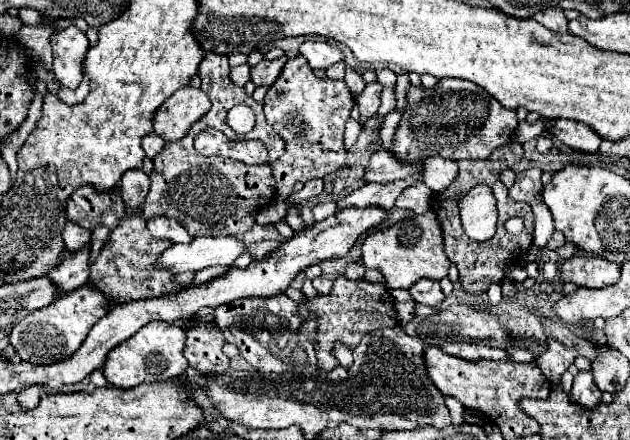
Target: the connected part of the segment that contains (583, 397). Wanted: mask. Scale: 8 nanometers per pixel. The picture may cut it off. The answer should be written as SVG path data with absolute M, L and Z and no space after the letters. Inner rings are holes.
M591 371L579 373L573 381L573 389L569 393L569 399L577 405L581 405L583 409L595 409L601 403L601 391L597 389L597 385L593 385L593 375Z

